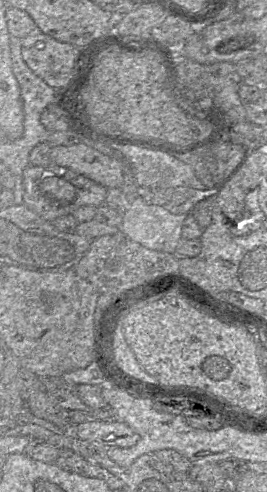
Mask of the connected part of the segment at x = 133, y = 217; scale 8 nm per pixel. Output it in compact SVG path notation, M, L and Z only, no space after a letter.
M137 196L123 213L119 231L130 240L156 251L175 254L188 214L173 214Z

